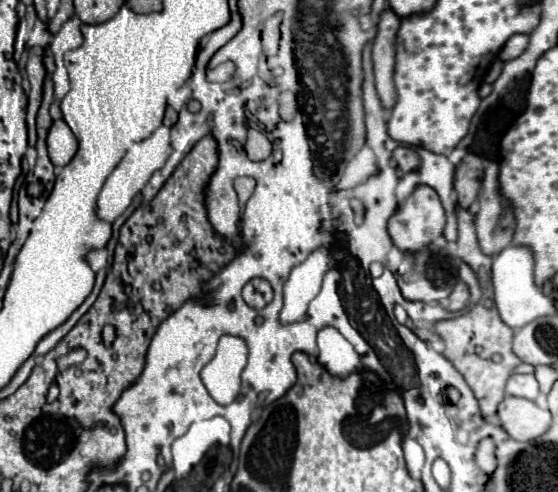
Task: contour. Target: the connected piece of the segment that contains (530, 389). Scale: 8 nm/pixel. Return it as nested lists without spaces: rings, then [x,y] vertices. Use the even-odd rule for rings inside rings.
[[[514,374],[506,384],[506,394],[536,400],[540,390],[538,390],[538,382],[534,374]]]

